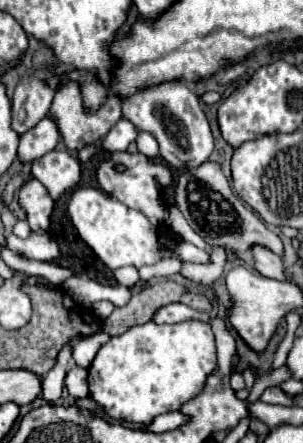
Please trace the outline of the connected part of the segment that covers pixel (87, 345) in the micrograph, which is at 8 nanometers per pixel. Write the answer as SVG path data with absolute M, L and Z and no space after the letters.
M97 332L97 334L93 334L93 336L81 338L81 340L75 344L75 348L73 348L73 358L75 358L75 362L77 362L79 366L87 368L87 366L93 362L95 354L99 352L99 346L103 346L109 338L111 338L111 336L105 334L105 332Z

